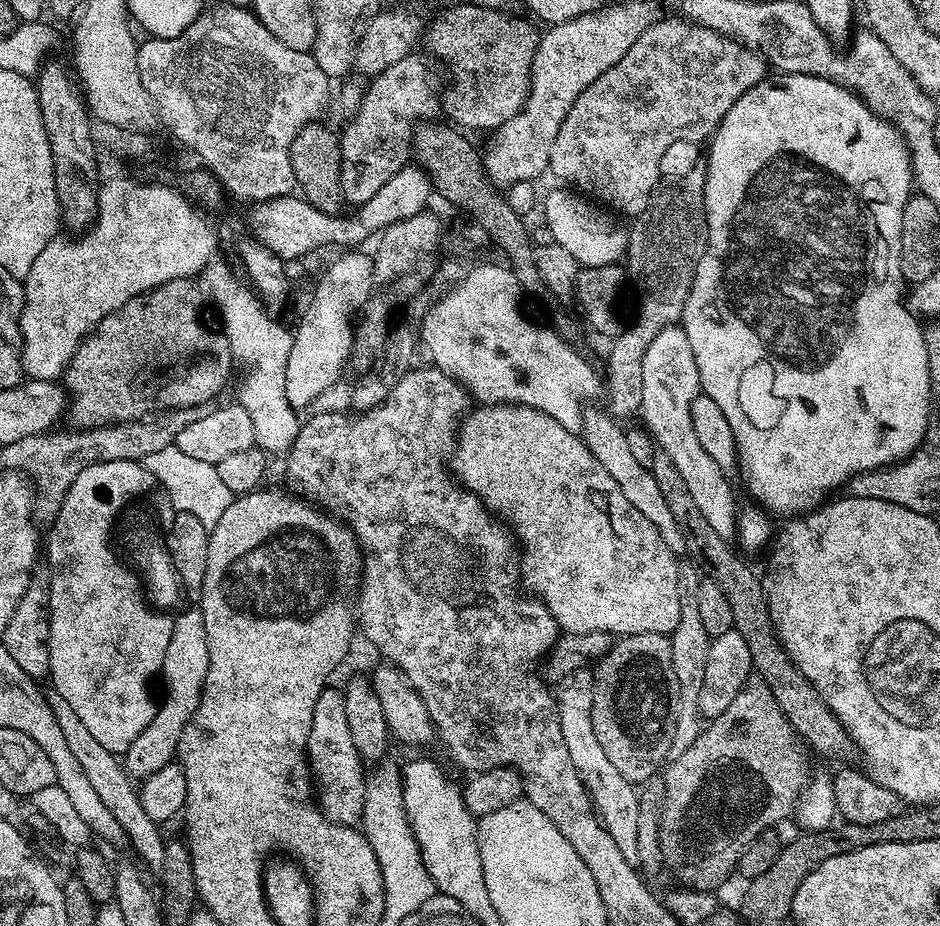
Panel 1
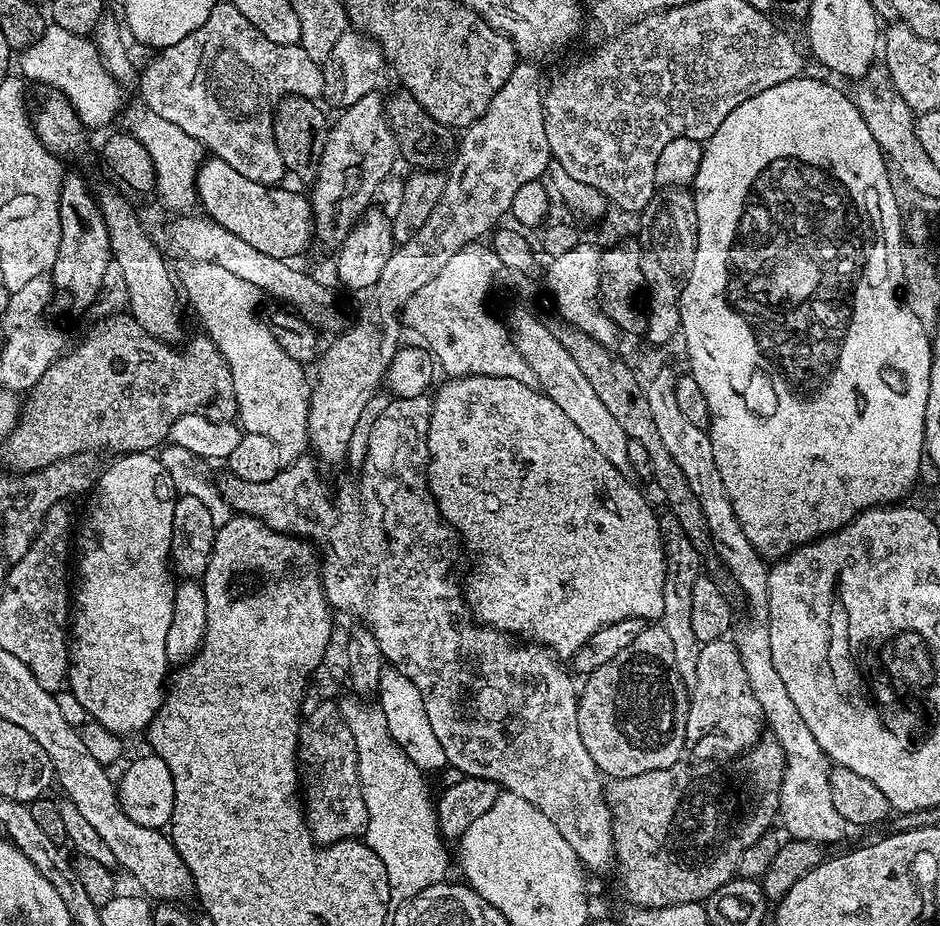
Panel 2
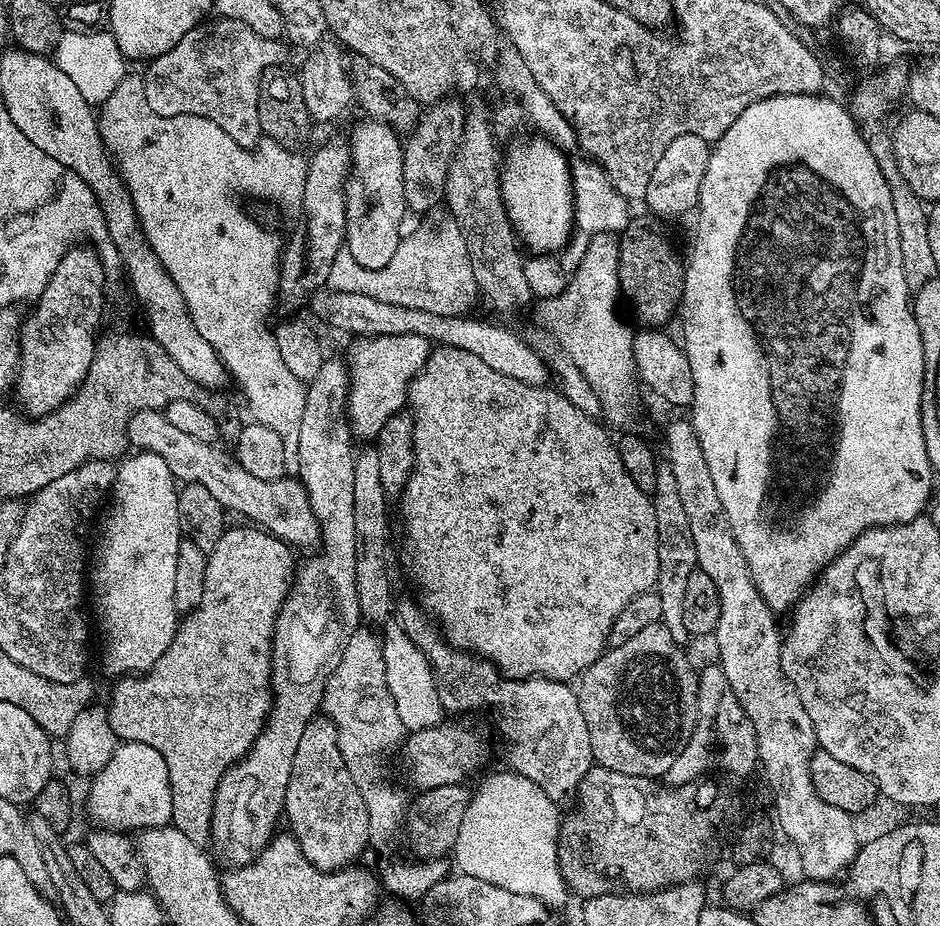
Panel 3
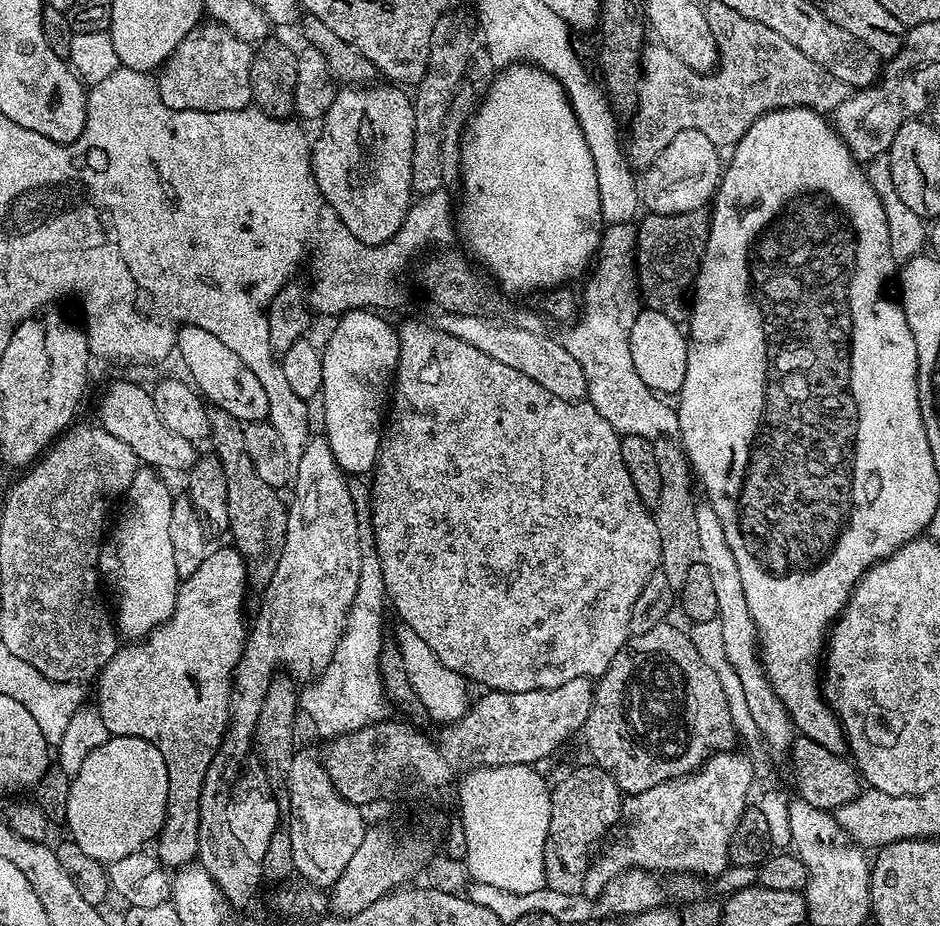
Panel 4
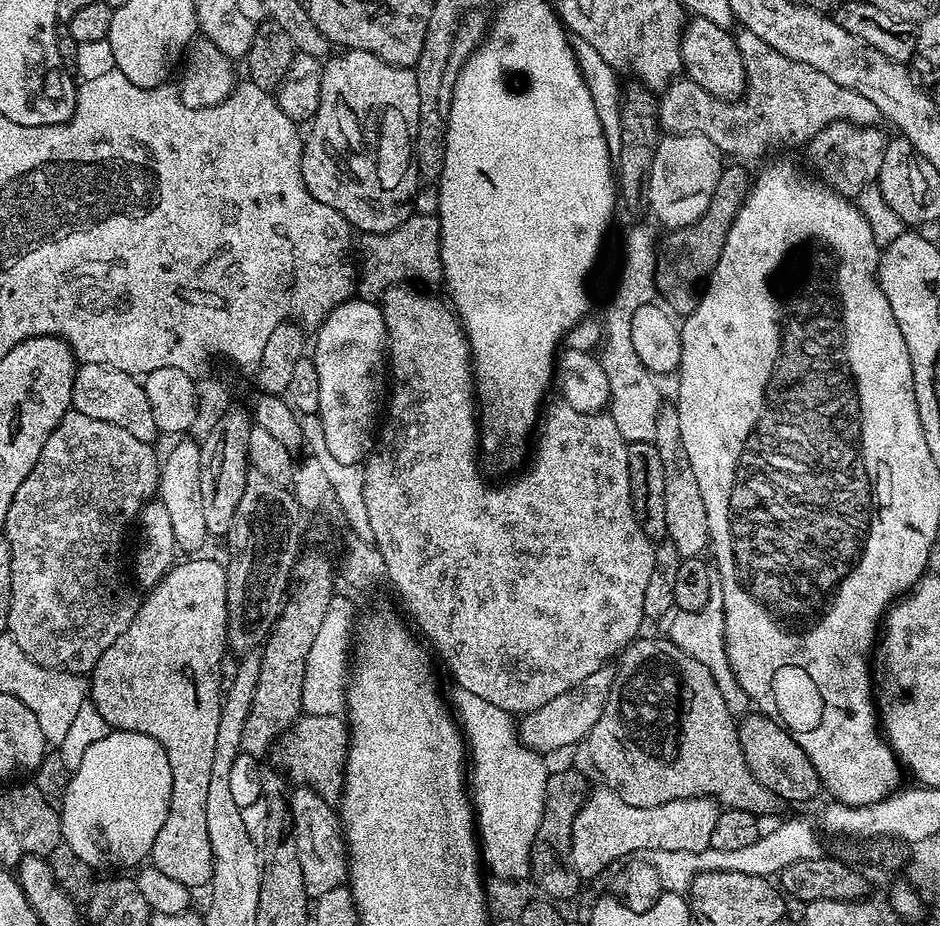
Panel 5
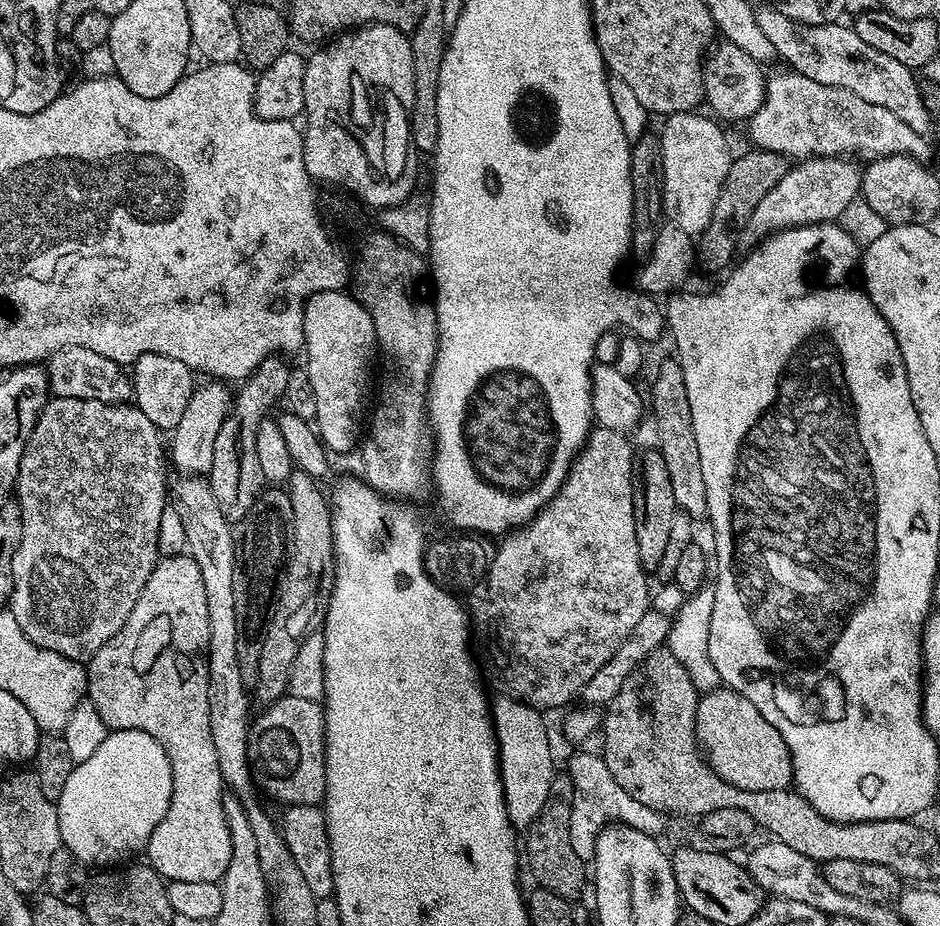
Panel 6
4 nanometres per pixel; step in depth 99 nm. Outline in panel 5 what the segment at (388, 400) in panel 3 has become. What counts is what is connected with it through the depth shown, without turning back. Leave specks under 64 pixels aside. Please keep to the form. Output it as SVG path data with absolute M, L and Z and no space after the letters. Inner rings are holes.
M349 298L329 314L315 329L316 341L310 344L310 359L318 370L318 421L324 435L324 448L340 466L356 466L367 457L374 447L382 405L386 400L386 357L388 354L388 331L379 303L372 300Z

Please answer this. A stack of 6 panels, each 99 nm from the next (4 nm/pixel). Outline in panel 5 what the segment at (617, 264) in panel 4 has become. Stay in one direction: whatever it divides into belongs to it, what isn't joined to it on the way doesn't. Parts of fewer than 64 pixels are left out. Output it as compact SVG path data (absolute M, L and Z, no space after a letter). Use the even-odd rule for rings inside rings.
M636 224L624 236L624 265L620 268L620 281L616 284L616 293L602 315L603 339L598 348L598 359L602 370L606 370L606 380L610 382L610 414L618 434L632 443L650 443L654 438L654 429L658 422L658 410L662 403L657 377L638 358L634 350L634 338L630 338L630 326L638 306L646 306L657 299L656 291L656 254L658 235L648 224Z

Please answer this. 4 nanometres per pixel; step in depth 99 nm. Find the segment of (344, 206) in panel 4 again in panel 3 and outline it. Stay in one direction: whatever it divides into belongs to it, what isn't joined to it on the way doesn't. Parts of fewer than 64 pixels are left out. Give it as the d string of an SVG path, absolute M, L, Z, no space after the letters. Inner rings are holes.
M361 119L354 134L353 166L345 184L346 251L358 262L358 266L378 270L394 258L402 239L400 223L406 217L402 194L402 166L404 150L401 137L390 127L378 120Z

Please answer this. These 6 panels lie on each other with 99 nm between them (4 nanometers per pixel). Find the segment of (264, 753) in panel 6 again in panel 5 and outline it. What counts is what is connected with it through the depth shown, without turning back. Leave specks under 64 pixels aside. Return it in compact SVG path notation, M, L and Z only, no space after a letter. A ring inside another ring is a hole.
M304 714L299 720L295 720L287 730L281 734L280 739L274 745L274 757L276 756L275 767L293 785L313 788L322 798L322 802L333 806L339 805L340 796L344 793L344 767L348 757L348 742L350 729L343 715L337 714Z

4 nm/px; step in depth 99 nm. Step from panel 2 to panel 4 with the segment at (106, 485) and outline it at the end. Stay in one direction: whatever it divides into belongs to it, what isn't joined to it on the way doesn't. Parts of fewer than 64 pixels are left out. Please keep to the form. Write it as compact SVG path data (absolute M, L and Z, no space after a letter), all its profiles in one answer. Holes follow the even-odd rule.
M137 467L128 491L122 497L124 509L121 510L116 525L114 525L115 520L111 525L110 535L103 545L100 558L103 579L107 583L109 580L113 590L116 591L114 620L118 625L119 635L121 637L128 636L124 638L132 642L147 636L156 625L167 622L174 610L176 589L182 579L178 574L178 569L174 566L174 549L170 543L170 510L172 509L174 492L168 489L168 484L163 478L165 479L155 468Z

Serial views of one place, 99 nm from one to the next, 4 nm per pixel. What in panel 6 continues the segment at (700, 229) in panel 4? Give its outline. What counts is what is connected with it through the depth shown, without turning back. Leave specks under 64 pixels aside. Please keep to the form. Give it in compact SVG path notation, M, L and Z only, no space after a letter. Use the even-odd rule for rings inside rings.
M751 150L735 157L726 174L726 182L722 182L722 190L718 190L718 202L714 202L714 214L706 226L706 230L698 237L698 264L708 272L716 272L719 268L727 269L736 248L736 240L732 232L739 233L744 223L750 218L754 206L770 194L780 179L788 173L789 161L780 152L762 152Z

